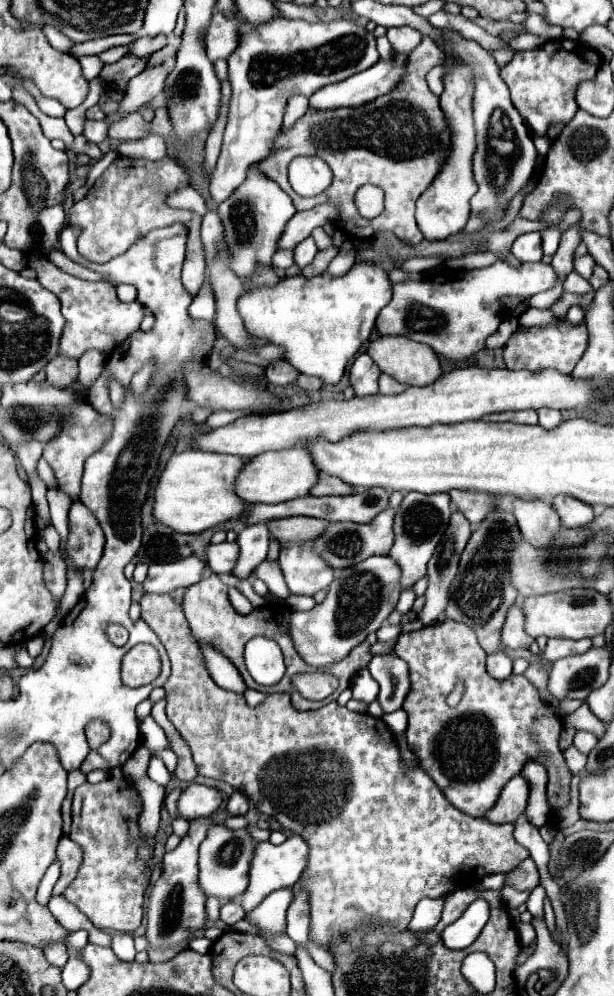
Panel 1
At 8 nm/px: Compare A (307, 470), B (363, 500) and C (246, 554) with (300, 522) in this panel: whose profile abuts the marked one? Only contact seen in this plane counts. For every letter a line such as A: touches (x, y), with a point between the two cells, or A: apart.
A: apart
B: touches (301, 515)
C: touches (269, 530)

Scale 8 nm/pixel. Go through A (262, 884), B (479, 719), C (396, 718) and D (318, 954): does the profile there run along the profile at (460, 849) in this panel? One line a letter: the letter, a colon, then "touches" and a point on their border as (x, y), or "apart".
A: touches (307, 854)
B: touches (444, 795)
C: touches (388, 726)
D: touches (318, 945)

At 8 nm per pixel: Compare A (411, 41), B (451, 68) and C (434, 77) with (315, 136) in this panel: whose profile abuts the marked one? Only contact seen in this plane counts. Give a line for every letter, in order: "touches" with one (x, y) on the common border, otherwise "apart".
A: touches (416, 45)
B: touches (438, 171)
C: touches (427, 84)

